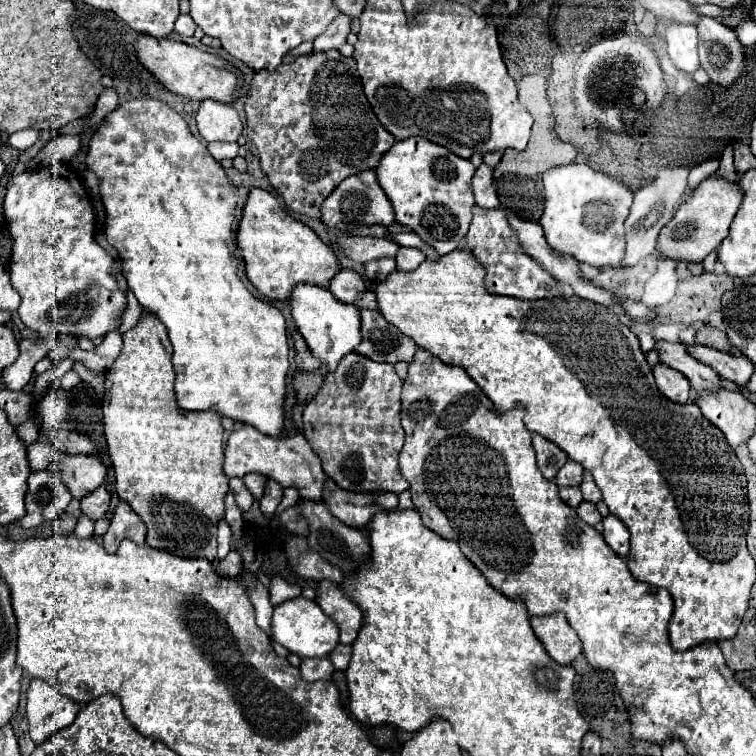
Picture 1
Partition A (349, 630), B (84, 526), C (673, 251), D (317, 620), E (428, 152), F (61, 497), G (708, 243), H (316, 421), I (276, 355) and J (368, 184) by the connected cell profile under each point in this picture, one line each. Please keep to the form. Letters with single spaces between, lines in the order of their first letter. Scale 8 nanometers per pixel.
A
B
C G
D
E
F
H
I
J

